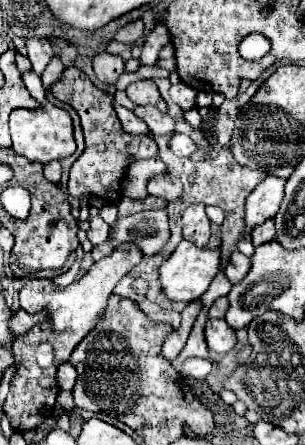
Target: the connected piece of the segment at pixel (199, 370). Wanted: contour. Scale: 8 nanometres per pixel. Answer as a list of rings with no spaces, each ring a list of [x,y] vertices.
[[[187,358],[181,366],[181,372],[189,378],[195,378],[195,380],[203,380],[209,372],[211,372],[211,362],[209,360],[203,360],[203,358]]]

